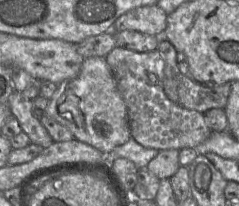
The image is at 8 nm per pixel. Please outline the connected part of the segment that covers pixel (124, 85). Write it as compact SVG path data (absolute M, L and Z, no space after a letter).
M115 46L105 57L125 102L131 137L145 148L158 151L195 148L203 143L212 130L204 114L172 102L164 93L165 61L159 50L136 52Z

